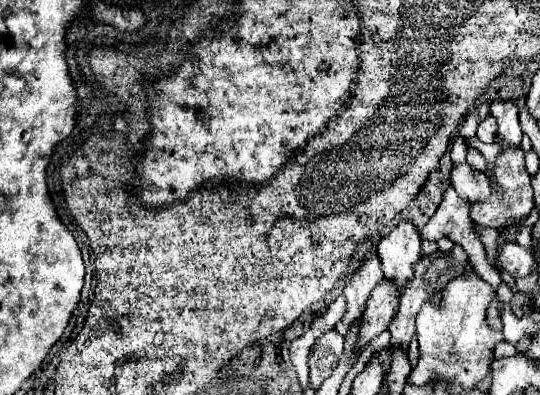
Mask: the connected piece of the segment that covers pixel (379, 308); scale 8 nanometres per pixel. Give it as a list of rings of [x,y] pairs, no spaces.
[[[383,278],[377,286],[375,292],[371,292],[367,300],[367,308],[363,314],[363,326],[359,332],[359,352],[383,330],[389,328],[391,320],[395,318],[395,312],[399,312],[399,300],[401,292],[399,288],[391,286],[387,278]]]

